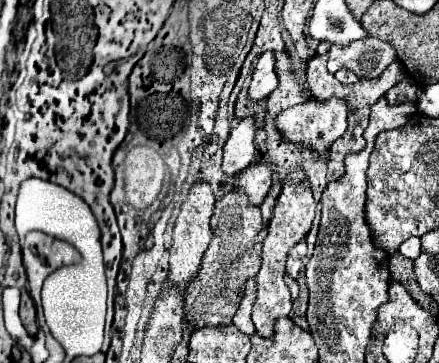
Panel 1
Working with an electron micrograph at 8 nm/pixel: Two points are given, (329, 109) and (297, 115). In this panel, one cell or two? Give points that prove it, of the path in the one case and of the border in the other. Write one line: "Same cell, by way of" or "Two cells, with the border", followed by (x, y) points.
Same cell, by way of (313, 111)

